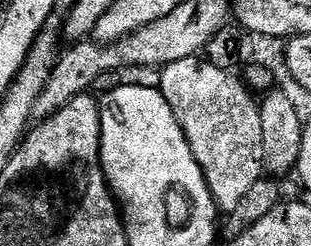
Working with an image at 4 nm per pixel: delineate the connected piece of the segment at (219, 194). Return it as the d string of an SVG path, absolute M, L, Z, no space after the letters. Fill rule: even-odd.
M196 56L194 58L177 60L169 66L164 67L160 71L161 82L159 81L159 89L161 95L167 100L167 104L171 104L171 112L175 112L175 120L179 120L179 124L185 133L187 144L191 144L191 152L195 156L195 160L199 164L199 168L203 172L203 176L207 180L207 184L211 188L213 198L217 202L218 211L228 212L235 209L239 205L239 200L243 200L243 196L247 196L247 191L258 182L261 177L266 173L265 165L263 164L263 123L260 122L259 116L261 115L261 108L254 91L239 77L236 78L236 73L233 70L224 70L215 64L206 61L204 57Z

